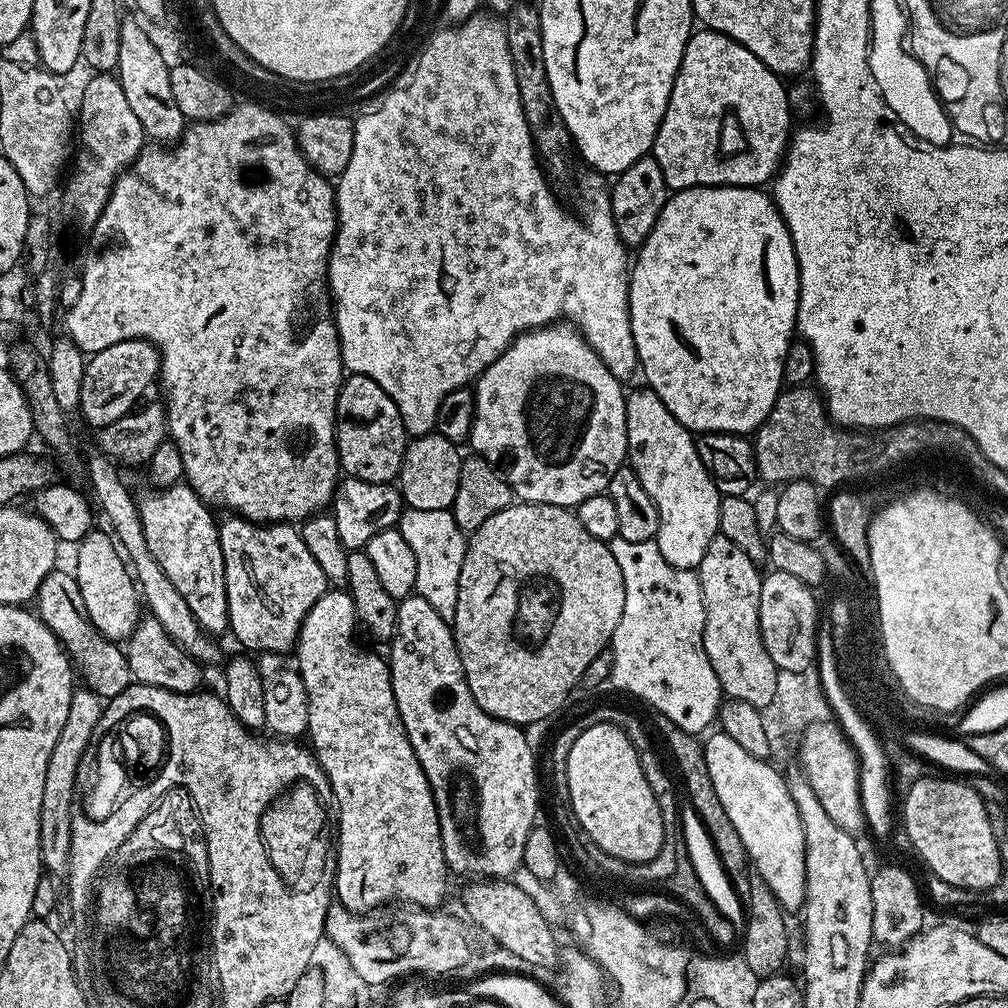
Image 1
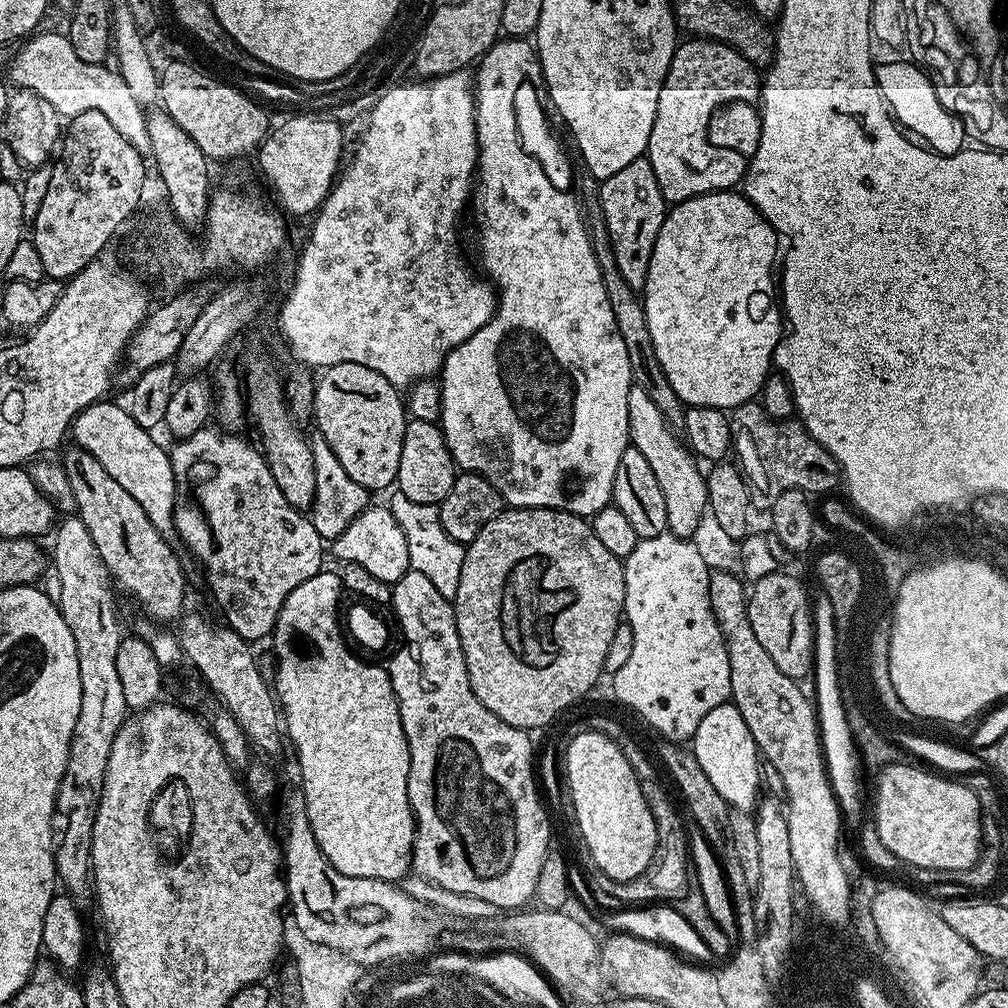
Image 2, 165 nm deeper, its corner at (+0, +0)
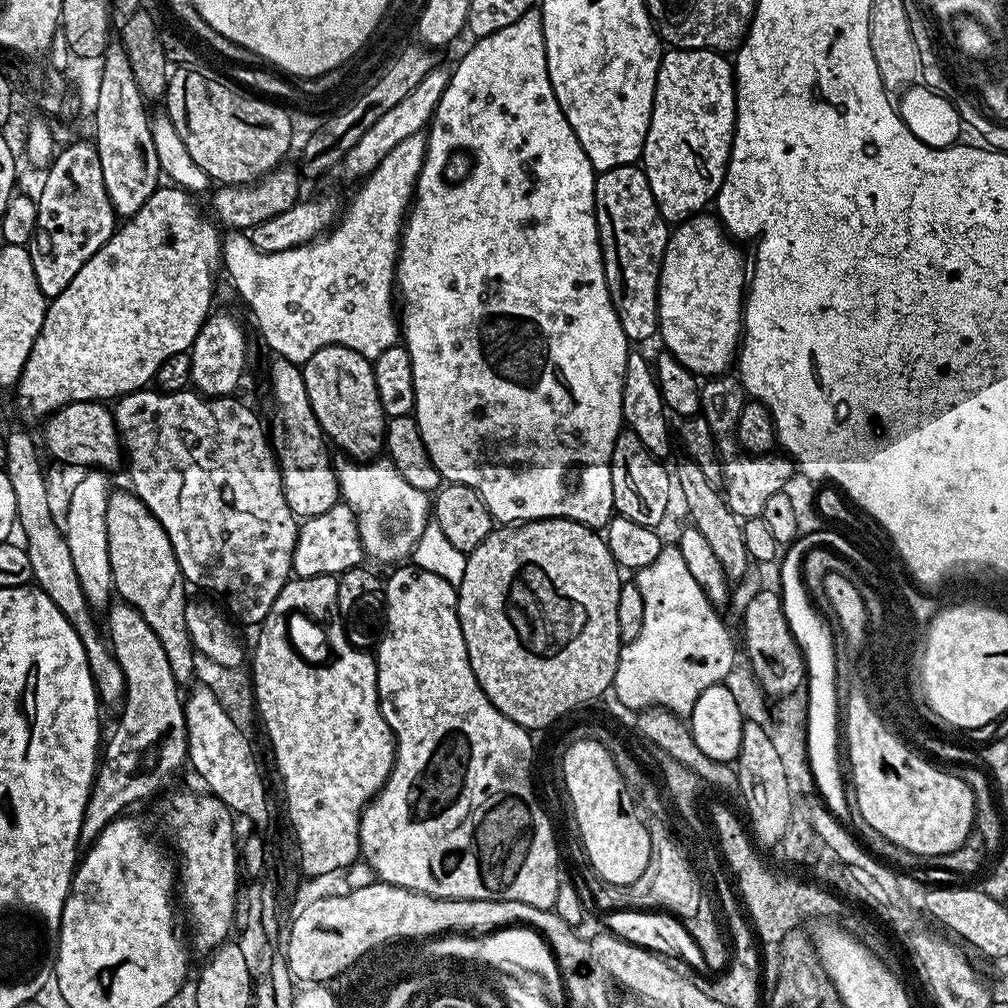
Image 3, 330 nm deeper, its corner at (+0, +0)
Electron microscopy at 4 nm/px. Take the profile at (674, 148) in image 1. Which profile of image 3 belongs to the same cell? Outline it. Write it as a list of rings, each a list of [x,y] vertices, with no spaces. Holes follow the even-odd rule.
[[[669,47],[660,57],[650,130],[646,134],[642,167],[650,182],[654,202],[669,222],[686,220],[705,211],[715,201],[732,153],[732,130],[736,126],[736,77],[727,55],[711,48]]]

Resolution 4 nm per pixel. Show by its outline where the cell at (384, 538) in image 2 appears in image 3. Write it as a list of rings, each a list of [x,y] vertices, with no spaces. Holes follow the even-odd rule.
[[[337,502],[326,514],[307,517],[299,525],[292,559],[292,571],[296,576],[336,576],[361,567],[365,560],[356,511],[349,504]]]

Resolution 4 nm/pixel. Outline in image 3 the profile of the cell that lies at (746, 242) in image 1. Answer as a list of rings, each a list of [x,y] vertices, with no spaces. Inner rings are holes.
[[[697,214],[681,220],[671,229],[668,245],[664,251],[664,261],[660,267],[660,326],[658,329],[659,339],[664,339],[663,347],[674,358],[678,358],[678,362],[682,362],[682,366],[686,366],[693,372],[697,378],[711,378],[713,376],[722,376],[729,371],[728,368],[737,363],[738,349],[740,347],[740,338],[742,335],[742,317],[744,314],[744,298],[746,295],[746,260],[744,264],[744,256],[739,252],[737,241],[733,240],[724,230],[724,225],[719,219],[712,214]]]

